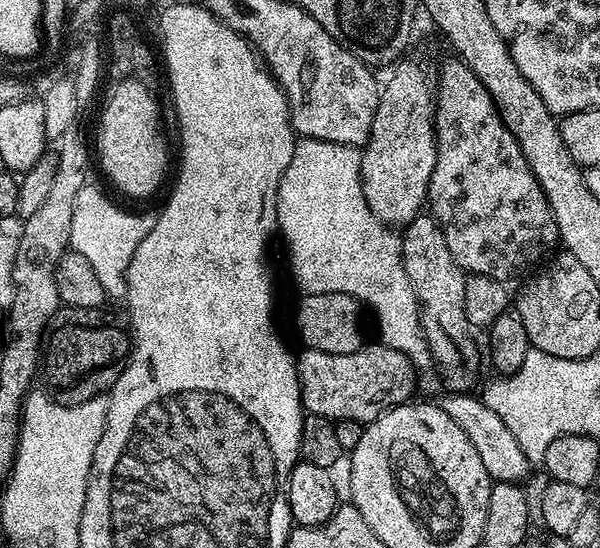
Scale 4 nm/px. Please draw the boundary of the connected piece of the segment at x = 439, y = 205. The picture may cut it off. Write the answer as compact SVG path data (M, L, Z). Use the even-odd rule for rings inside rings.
M458 60L437 70L435 143L437 160L427 185L429 213L439 221L449 253L460 268L507 284L534 262L542 263L552 253L551 245L559 242L545 192L541 192L513 132L495 111L489 92Z

